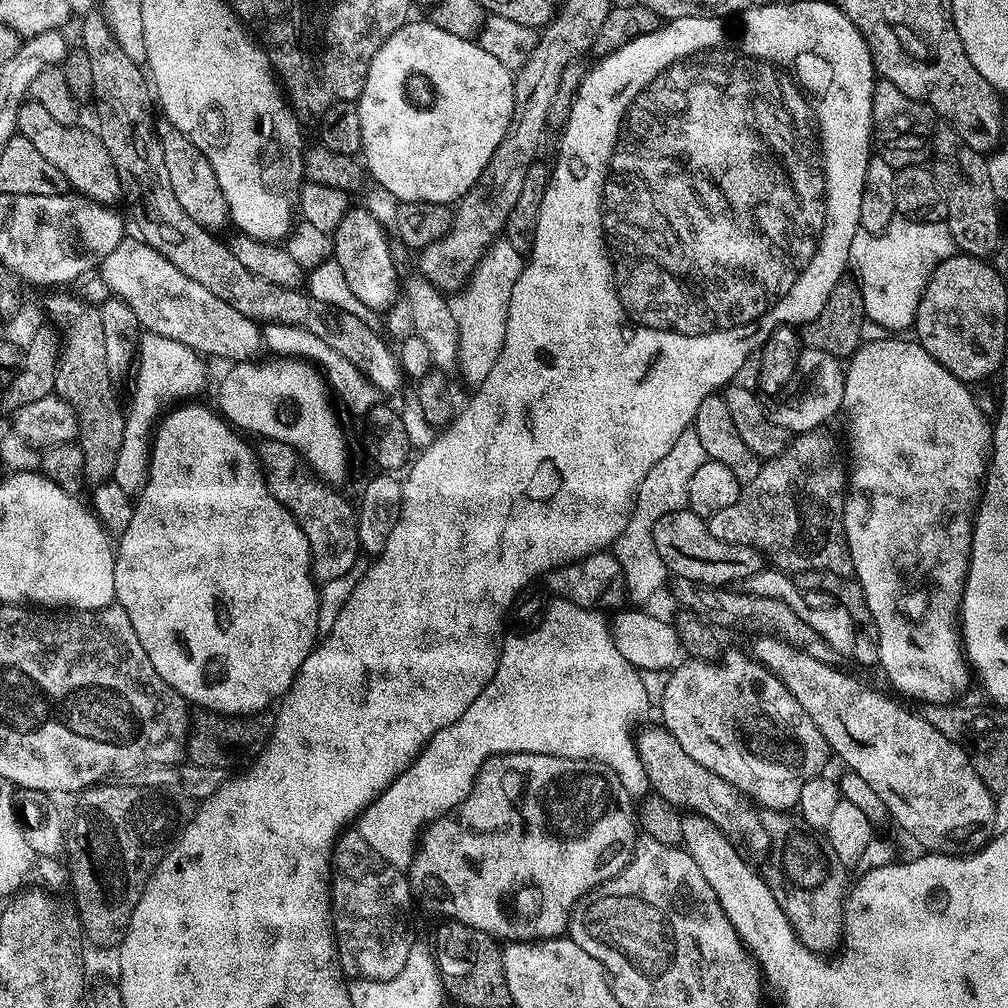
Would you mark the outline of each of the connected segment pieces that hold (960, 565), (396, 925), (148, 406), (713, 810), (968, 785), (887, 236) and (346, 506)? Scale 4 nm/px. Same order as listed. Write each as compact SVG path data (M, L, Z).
M887 338L880 341L870 341L868 343L861 343L857 348L856 353L850 357L846 364L846 371L844 373L844 406L842 409L843 415L848 415L848 440L852 443L852 456L850 452L850 460L857 464L856 469L851 469L850 483L846 489L844 498L844 529L846 530L846 538L848 539L848 549L850 550L850 558L852 559L852 566L854 569L855 579L862 586L862 590L866 594L866 602L870 606L870 614L874 618L874 622L878 626L878 638L880 639L880 663L879 667L884 668L884 672L888 675L888 680L900 692L905 692L908 696L913 696L916 700L925 700L925 705L932 704L949 704L957 699L959 692L964 692L968 688L968 683L974 680L973 673L970 671L969 661L966 659L966 649L962 643L962 632L958 627L958 613L962 608L962 601L964 599L964 583L968 581L968 560L972 557L972 522L976 514L977 508L980 506L980 498L982 495L982 485L984 477L988 475L988 465L992 455L992 429L993 425L990 423L989 417L982 414L978 410L977 403L972 397L973 389L965 384L963 380L954 378L954 374L950 374L950 370L946 370L946 366L942 366L931 356L923 346L915 339L909 338Z
M348 830L336 842L332 853L332 870L330 887L332 890L332 930L336 934L336 954L340 958L340 969L345 977L354 980L373 980L386 982L399 974L406 966L406 957L414 943L412 937L412 908L414 897L412 885L401 869L395 868L382 854L374 854L366 846L359 830Z
M145 333L134 372L134 396L127 405L121 449L115 462L113 481L128 495L138 494L149 478L152 461L152 437L164 406L173 405L198 393L206 382L206 368L201 355L192 348L162 335Z
M644 728L640 737L639 734L635 737L634 743L648 779L649 789L655 795L666 798L666 802L675 804L677 809L688 809L697 815L705 816L733 842L759 838L760 820L752 811L745 810L741 793L737 792L733 784L726 782L726 778L718 778L714 770L706 770L706 766L694 762L694 758L690 758L690 754L686 754L686 750L678 746L667 728Z
M761 636L755 641L756 653L755 659L763 664L765 668L772 671L775 676L782 681L786 686L786 690L790 690L790 694L794 694L794 698L798 698L798 706L802 706L802 710L806 710L806 714L810 714L810 718L814 722L814 726L818 726L818 730L822 734L822 738L827 742L831 755L836 756L845 765L843 766L847 771L858 774L858 778L866 781L866 786L870 786L870 790L874 790L874 794L878 794L878 798L882 798L882 802L886 802L886 810L889 817L905 832L908 836L913 836L918 843L921 844L921 849L927 850L932 854L939 854L942 856L967 856L975 854L992 839L994 829L992 827L996 824L996 804L994 801L994 794L982 782L982 778L978 774L978 770L972 765L972 757L966 749L958 746L950 738L946 738L946 734L942 734L934 726L930 726L930 722L926 722L923 715L919 711L911 712L908 708L903 708L896 700L891 700L888 696L883 696L876 688L871 688L868 684L863 684L856 676L851 676L848 672L843 672L840 666L836 664L823 664L818 662L818 658L810 658L810 654L805 652L797 652L786 642L775 640L773 636Z
M894 218L884 232L856 232L854 242L850 246L850 264L853 269L856 267L858 272L856 276L862 290L865 317L884 326L890 334L907 333L904 331L907 328L909 331L915 325L918 302L926 290L933 270L956 251L957 246L952 240L952 232L947 223L935 224L932 218Z
M264 438L259 443L258 459L270 494L274 494L274 498L278 498L278 502L282 502L286 510L290 510L302 534L306 534L306 542L312 555L313 577L320 582L342 578L342 574L346 574L346 570L350 570L350 566L354 566L354 562L362 556L356 529L358 512L353 501L351 504L335 487L310 475L302 463L302 457L286 442Z

